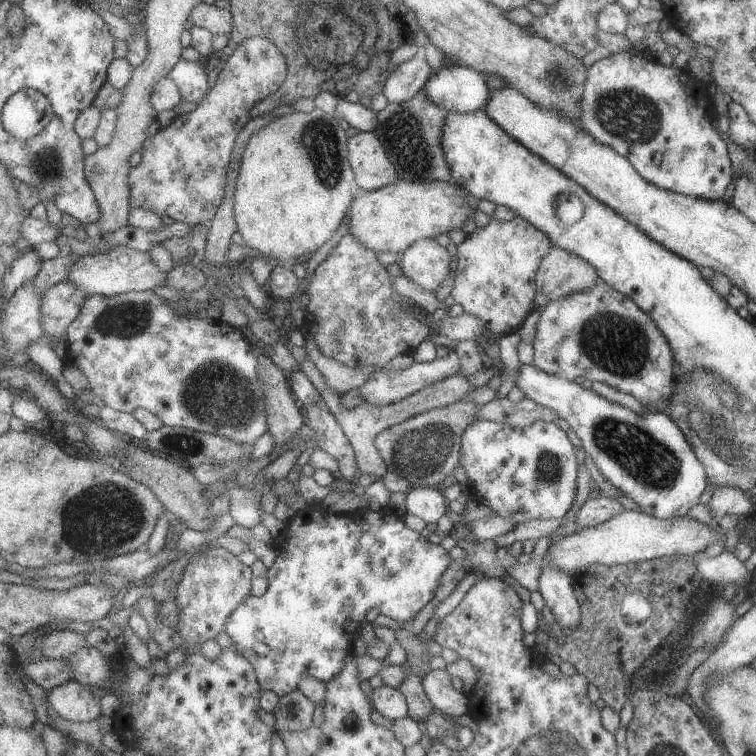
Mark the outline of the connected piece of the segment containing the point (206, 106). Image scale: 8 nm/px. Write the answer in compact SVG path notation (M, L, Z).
M264 35L241 44L208 100L195 111L178 115L171 125L146 140L142 162L131 172L133 208L148 208L195 226L212 224L226 200L238 137L254 119L254 108L284 86L291 69L286 54Z

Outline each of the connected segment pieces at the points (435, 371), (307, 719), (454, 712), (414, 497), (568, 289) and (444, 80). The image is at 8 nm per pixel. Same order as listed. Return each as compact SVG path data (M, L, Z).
M452 350L449 355L430 364L417 362L413 367L406 368L406 370L390 370L390 368L376 370L372 374L370 382L361 388L361 393L364 401L372 404L372 406L390 406L390 404L402 402L402 400L410 398L414 393L420 392L424 388L428 388L428 386L460 372L461 364L458 354Z
M298 689L282 698L278 708L276 727L279 730L308 730L314 728L316 703Z
M436 669L424 678L425 688L437 710L448 717L462 716L469 712L469 697L452 685L446 669Z
M411 487L408 491L408 512L422 517L426 522L440 522L449 513L449 501L443 489L436 487Z
M552 246L538 267L536 288L552 302L592 288L598 278L596 269L583 258L564 248Z
M448 63L425 87L430 100L450 113L484 111L490 101L487 77L474 68Z

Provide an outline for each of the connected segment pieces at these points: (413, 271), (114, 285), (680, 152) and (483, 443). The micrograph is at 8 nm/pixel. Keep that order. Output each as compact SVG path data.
M427 238L418 240L399 262L405 276L423 289L435 293L450 276L452 257L437 239Z
M120 245L111 251L84 255L78 266L74 266L69 280L72 280L80 290L88 292L88 295L116 296L132 291L153 291L159 286L166 286L168 278L170 272L160 270L152 254Z
M634 50L611 54L588 68L586 86L580 98L580 122L596 142L626 157L650 184L690 197L718 201L734 177L732 162L728 156L728 144L720 135L721 126L715 124L715 111L708 92L700 86L698 96L693 84L693 79L685 78L684 70L673 64L658 64L656 56Z
M474 421L462 434L460 464L473 481L473 499L492 508L500 518L510 520L513 525L526 520L559 519L566 515L575 500L576 448L570 443L568 434L555 423L536 421L526 428L514 428L497 421Z

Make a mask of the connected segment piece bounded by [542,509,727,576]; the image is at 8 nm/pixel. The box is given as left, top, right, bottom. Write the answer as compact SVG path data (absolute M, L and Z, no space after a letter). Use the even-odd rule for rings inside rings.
M628 509L598 526L579 529L571 535L552 542L544 555L542 566L552 564L554 568L560 568L562 572L576 576L577 570L582 566L591 564L612 566L670 555L693 555L702 553L710 544L724 545L726 539L727 532L724 532L722 528L712 530L706 524L692 520L687 515L660 520Z

